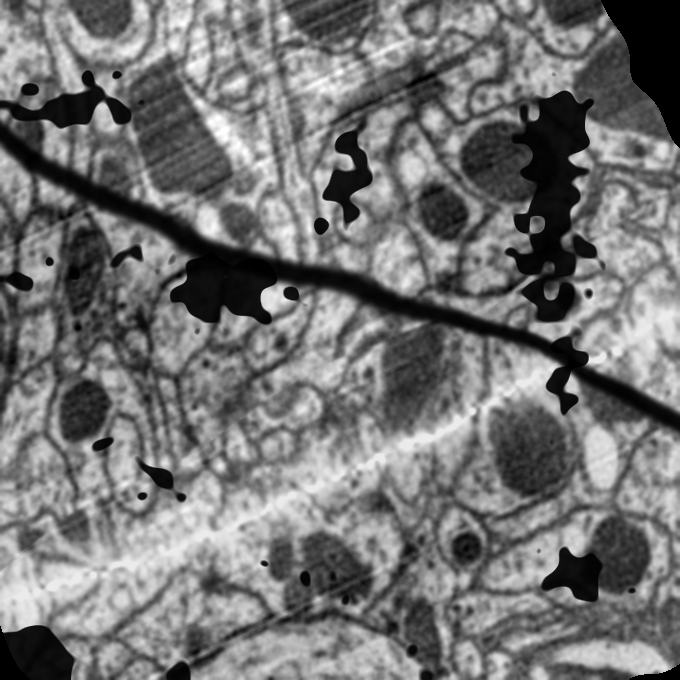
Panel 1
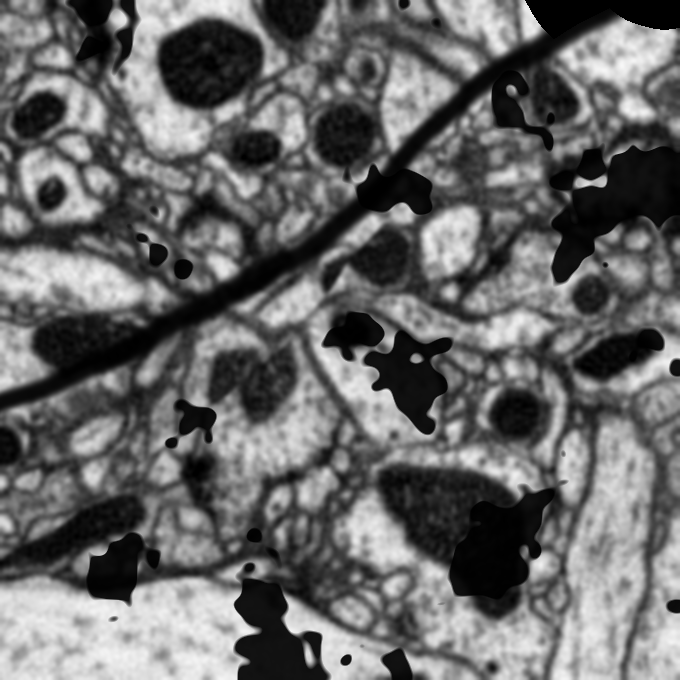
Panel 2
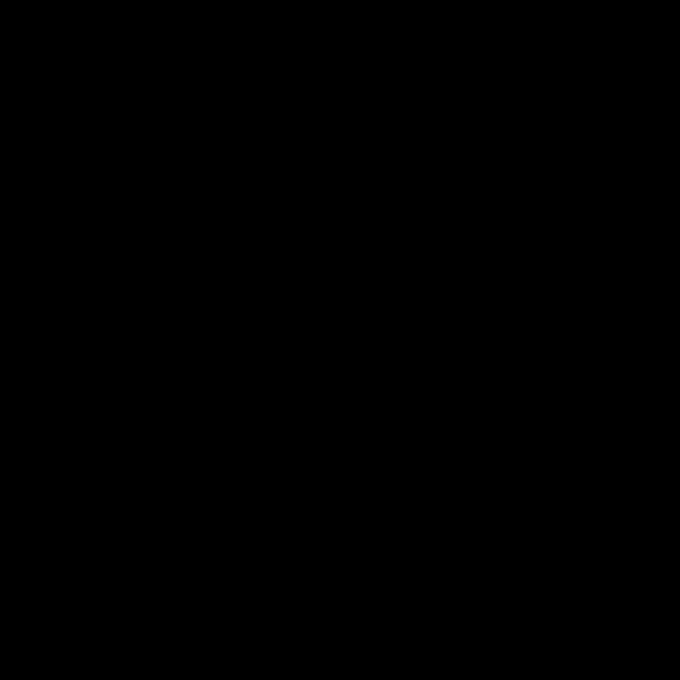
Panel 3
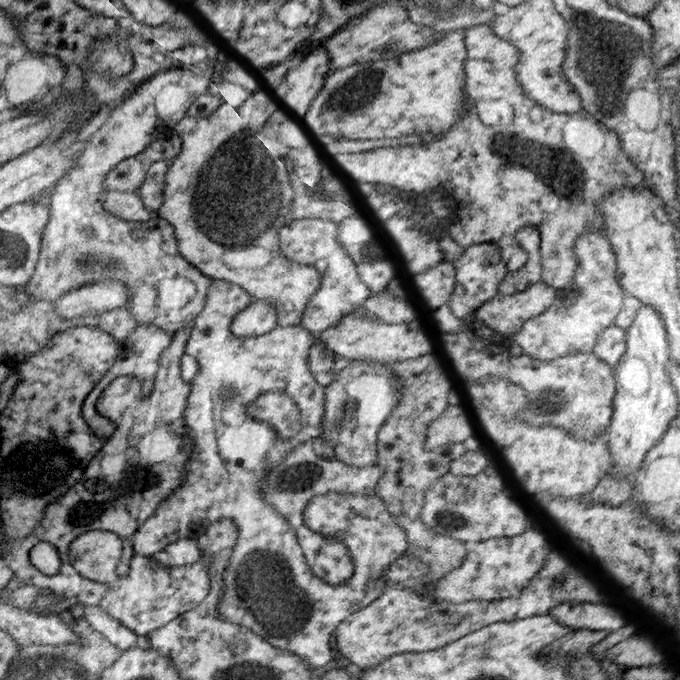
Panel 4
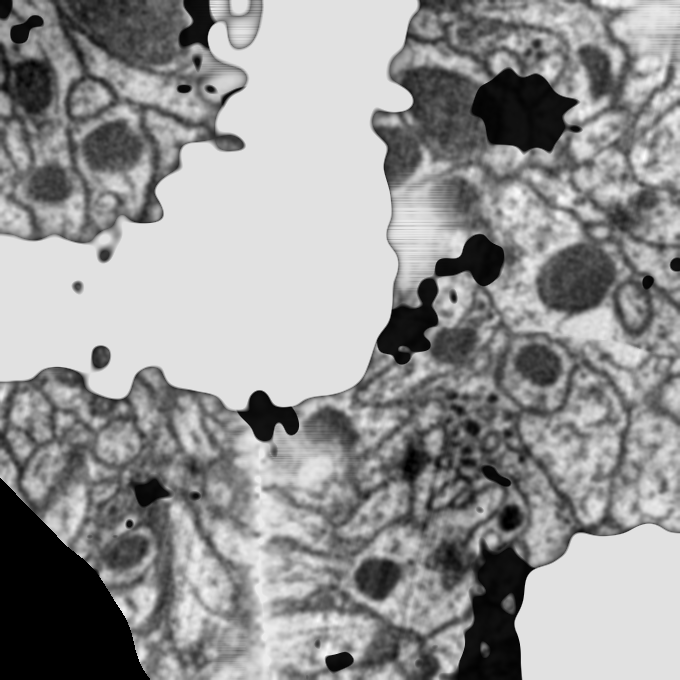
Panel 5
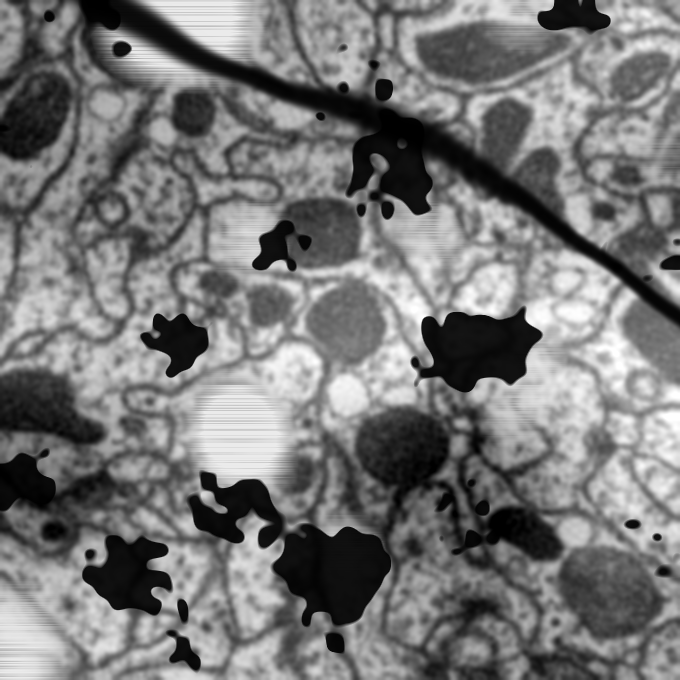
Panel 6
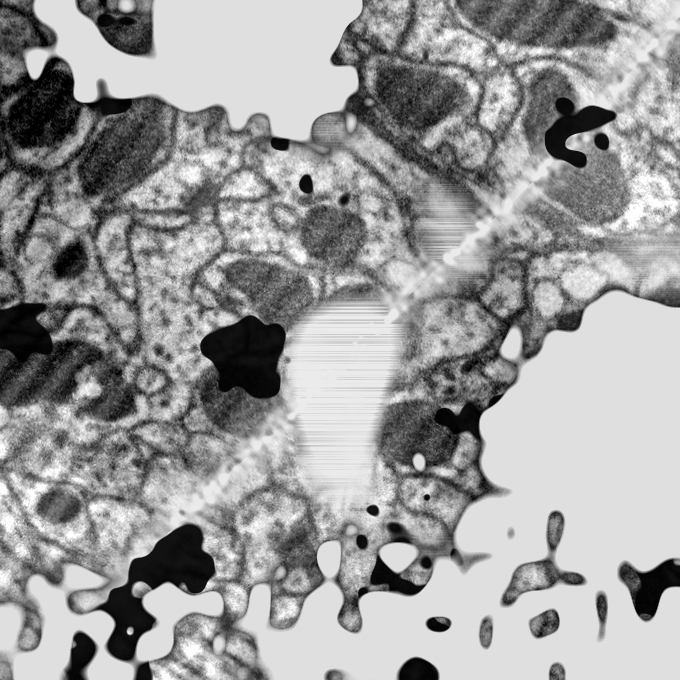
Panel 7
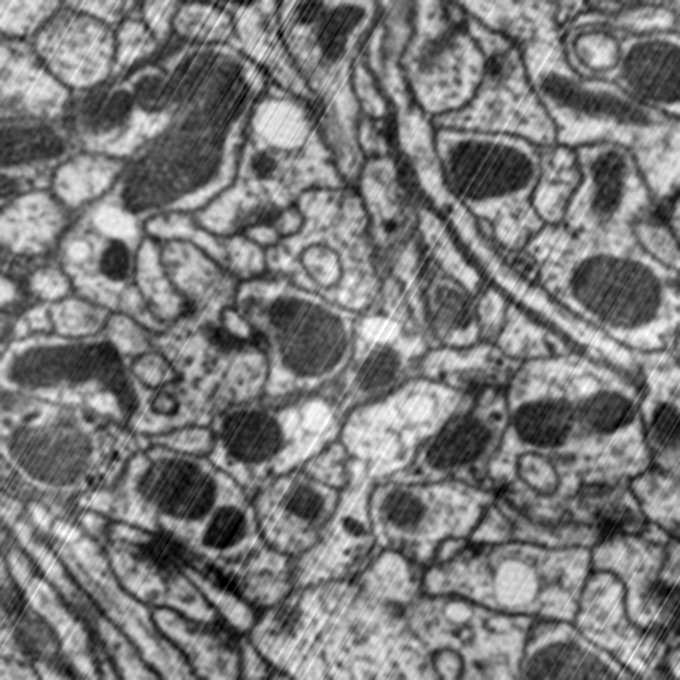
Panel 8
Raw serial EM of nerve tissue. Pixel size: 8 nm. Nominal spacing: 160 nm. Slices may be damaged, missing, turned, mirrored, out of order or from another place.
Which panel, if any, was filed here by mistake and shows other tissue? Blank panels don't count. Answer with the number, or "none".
2

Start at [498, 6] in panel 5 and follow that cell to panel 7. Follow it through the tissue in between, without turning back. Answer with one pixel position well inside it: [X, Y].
[507, 296]

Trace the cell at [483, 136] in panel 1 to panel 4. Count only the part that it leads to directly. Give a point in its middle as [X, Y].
[267, 588]

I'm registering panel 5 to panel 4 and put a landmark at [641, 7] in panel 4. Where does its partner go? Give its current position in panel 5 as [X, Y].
[1, 174]

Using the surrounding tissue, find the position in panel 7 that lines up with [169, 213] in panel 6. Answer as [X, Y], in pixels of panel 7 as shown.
[183, 211]

